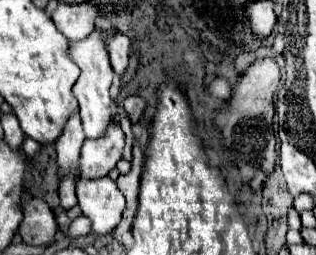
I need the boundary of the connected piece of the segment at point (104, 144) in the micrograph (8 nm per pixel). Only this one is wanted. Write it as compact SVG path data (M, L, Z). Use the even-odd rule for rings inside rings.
M116 123L110 125L106 137L86 139L80 157L80 169L82 169L80 177L88 179L106 177L122 159L122 149L124 149L124 133Z

